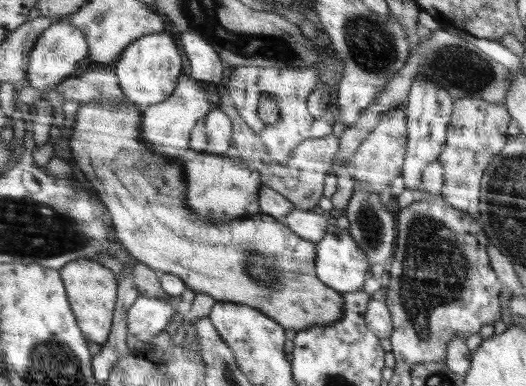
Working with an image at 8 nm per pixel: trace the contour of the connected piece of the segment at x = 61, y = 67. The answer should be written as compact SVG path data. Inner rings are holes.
M66 19L54 21L54 24L37 38L37 43L29 54L29 66L26 70L29 87L47 91L48 88L60 84L67 78L67 74L75 70L77 62L87 56L87 42L84 31L69 24Z

